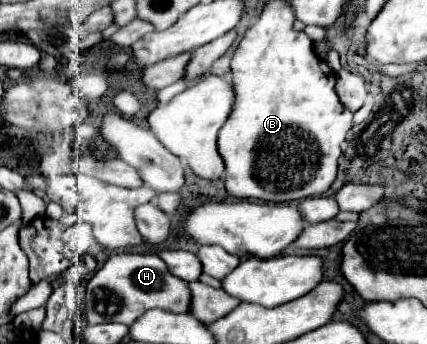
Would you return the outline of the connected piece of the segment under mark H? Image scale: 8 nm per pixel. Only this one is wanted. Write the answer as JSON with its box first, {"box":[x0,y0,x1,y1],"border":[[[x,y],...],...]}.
{"box":[84,254,190,326],"border":[[[112,254],[106,264],[88,280],[84,292],[84,318],[88,324],[120,322],[130,326],[150,308],[190,312],[188,282],[182,282],[170,274],[168,266],[156,254]]]}

